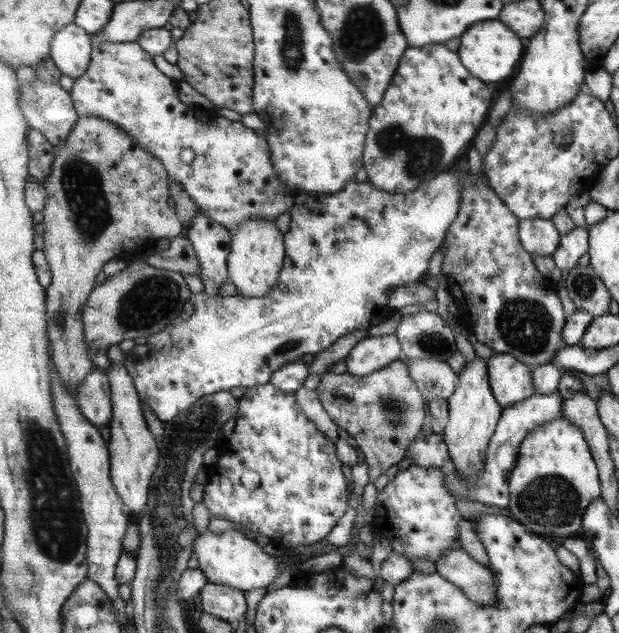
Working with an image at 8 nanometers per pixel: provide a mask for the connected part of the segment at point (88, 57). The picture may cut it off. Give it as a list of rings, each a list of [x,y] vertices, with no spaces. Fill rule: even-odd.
[[[75,23],[66,25],[52,40],[51,57],[60,71],[73,80],[79,79],[92,62],[92,35]]]

